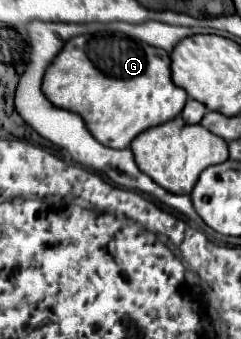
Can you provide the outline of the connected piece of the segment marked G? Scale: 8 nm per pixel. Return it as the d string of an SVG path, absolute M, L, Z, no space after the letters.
M95 33L69 39L45 71L45 97L83 117L93 137L111 149L127 149L149 127L177 117L187 93L171 81L171 57L167 51L121 33Z

